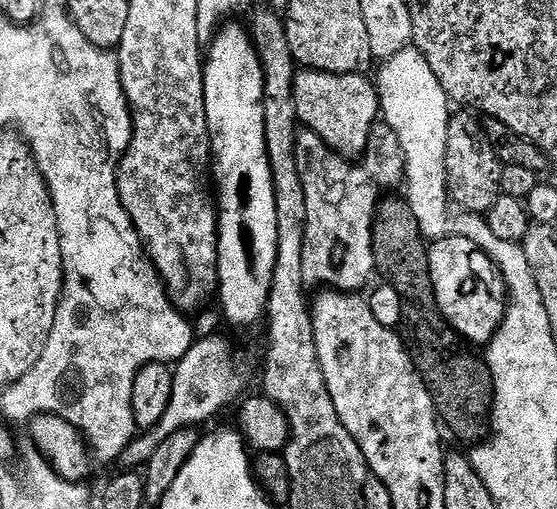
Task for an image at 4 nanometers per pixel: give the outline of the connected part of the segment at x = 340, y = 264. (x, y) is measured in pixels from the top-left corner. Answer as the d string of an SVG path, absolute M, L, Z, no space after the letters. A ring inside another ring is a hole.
M387 124L374 125L363 156L359 163L354 163L335 153L315 131L302 128L297 135L297 166L303 195L307 197L307 227L303 235L306 286L340 289L343 293L364 290L377 268L373 254L373 216L383 194L396 190L393 188L405 180L405 156L399 135Z

